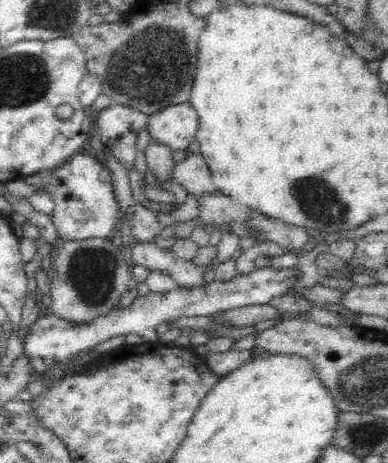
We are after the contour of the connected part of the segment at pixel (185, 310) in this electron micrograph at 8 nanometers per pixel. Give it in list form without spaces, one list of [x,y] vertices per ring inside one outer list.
[[[269,266],[259,267],[247,274],[238,274],[228,281],[211,281],[202,287],[177,287],[176,289],[156,293],[151,290],[139,297],[123,310],[113,309],[104,317],[97,317],[87,324],[73,325],[53,314],[40,316],[33,324],[23,330],[20,336],[21,347],[33,374],[41,375],[54,364],[83,350],[89,350],[95,344],[105,342],[115,336],[138,335],[143,343],[159,341],[155,328],[161,322],[173,322],[187,316],[213,317],[214,314],[233,310],[247,305],[265,304],[275,296],[285,295],[289,288],[295,287],[295,278],[299,269],[293,267],[273,270]]]

